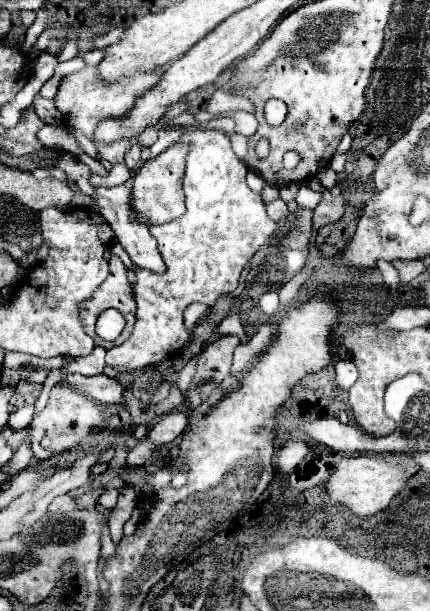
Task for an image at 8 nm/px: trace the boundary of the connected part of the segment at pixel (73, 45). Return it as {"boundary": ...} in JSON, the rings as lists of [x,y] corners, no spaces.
{"boundary":[[[69,40],[64,46],[64,50],[61,51],[60,55],[57,56],[60,62],[70,60],[75,56],[80,55],[81,52],[77,47],[77,40]]]}

